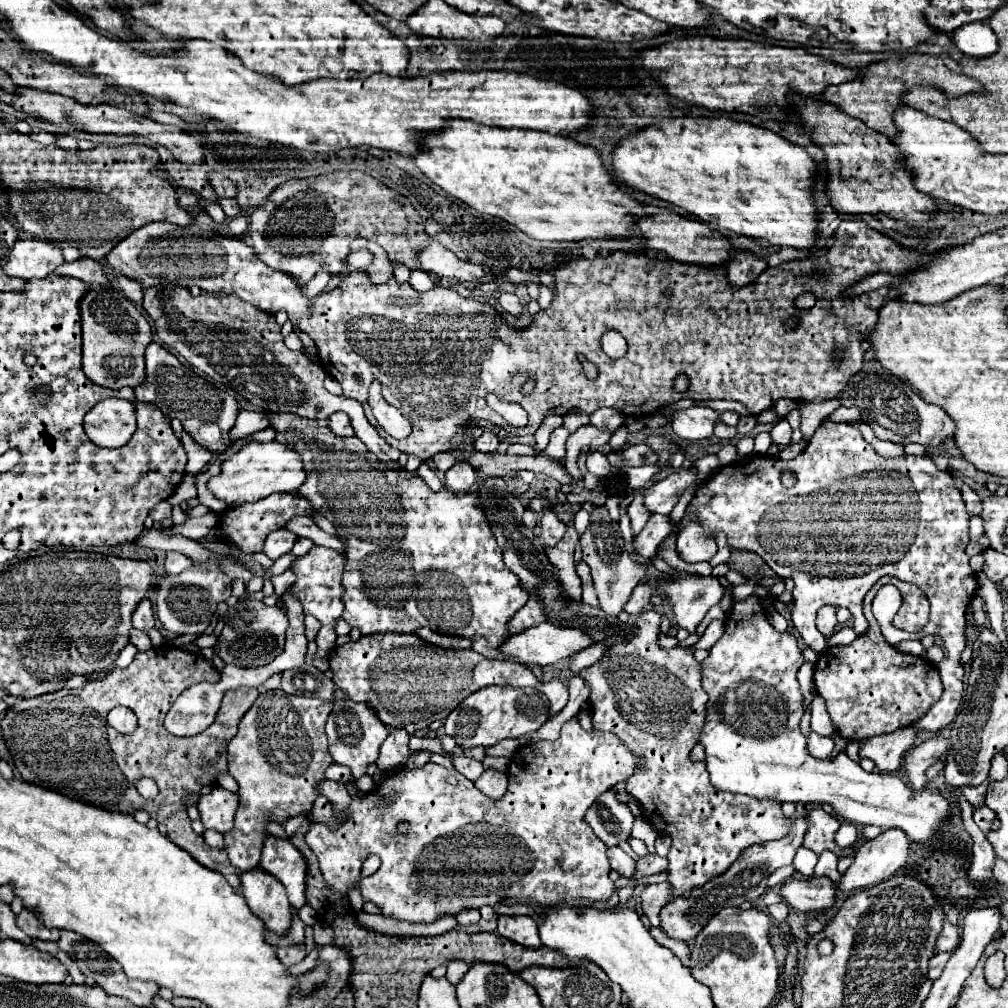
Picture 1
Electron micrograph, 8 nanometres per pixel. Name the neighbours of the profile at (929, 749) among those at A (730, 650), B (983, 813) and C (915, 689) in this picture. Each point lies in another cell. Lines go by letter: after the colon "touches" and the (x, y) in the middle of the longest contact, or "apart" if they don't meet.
A: touches (912, 787)
B: apart
C: apart

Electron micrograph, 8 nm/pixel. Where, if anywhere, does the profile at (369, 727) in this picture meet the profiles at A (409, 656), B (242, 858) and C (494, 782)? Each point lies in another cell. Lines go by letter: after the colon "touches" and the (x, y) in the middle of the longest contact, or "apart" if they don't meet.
A: touches (371, 709)
B: touches (326, 733)
C: apart

